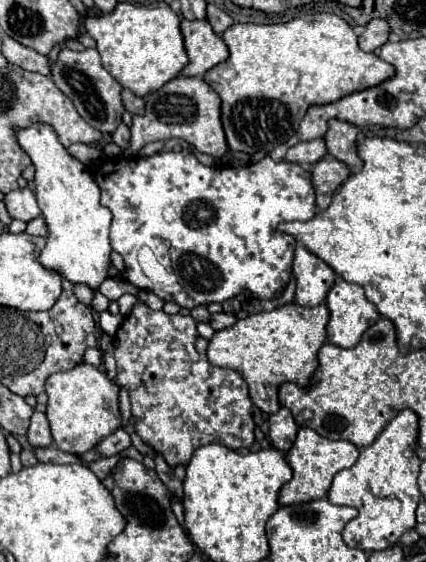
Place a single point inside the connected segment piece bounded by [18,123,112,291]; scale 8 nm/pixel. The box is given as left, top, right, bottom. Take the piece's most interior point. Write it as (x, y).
(77, 248)

